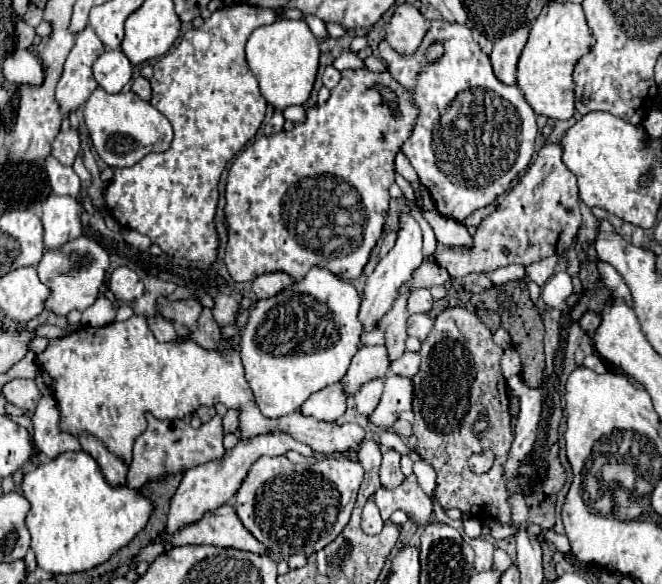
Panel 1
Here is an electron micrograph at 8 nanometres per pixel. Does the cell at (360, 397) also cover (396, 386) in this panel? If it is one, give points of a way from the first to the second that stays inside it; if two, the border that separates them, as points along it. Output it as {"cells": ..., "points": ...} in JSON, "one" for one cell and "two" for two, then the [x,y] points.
{"cells":"two","points":[[369,418],[371,414],[374,413],[376,407],[378,407],[378,403],[380,402],[380,399],[382,397],[385,385],[384,380]]}

